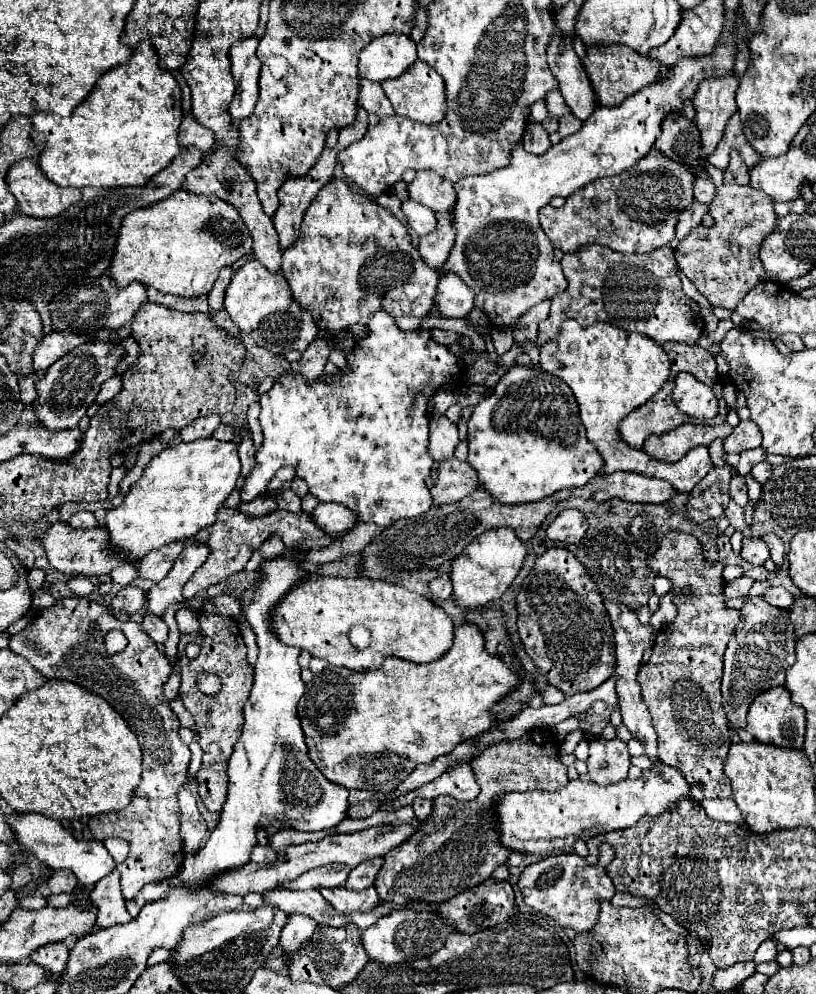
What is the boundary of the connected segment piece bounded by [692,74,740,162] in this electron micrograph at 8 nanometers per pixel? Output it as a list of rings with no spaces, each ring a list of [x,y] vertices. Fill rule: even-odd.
[[[734,74],[726,78],[704,80],[692,100],[696,108],[696,126],[700,130],[700,162],[704,162],[710,152],[718,146],[728,118],[736,112],[734,92],[738,88],[738,78]]]

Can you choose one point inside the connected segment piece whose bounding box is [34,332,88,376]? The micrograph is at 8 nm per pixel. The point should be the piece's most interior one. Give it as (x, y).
(52, 347)

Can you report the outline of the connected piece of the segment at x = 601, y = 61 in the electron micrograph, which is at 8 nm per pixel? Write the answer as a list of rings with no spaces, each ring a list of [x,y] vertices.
[[[612,44],[612,46],[590,46],[588,54],[584,58],[584,70],[592,82],[598,102],[602,106],[616,106],[616,104],[622,104],[628,96],[632,96],[640,88],[654,82],[660,74],[660,64],[658,64],[658,60],[654,60],[650,56],[642,56],[634,50],[630,50],[628,46]]]

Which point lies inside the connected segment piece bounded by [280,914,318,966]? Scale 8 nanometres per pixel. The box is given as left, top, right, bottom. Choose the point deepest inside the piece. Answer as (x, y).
(299, 929)

